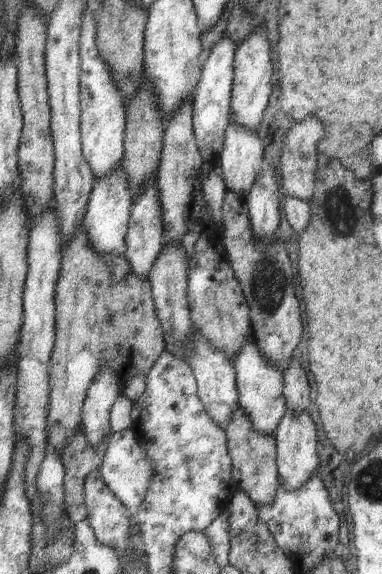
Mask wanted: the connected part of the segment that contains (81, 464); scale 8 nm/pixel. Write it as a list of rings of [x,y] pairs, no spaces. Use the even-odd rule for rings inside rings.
[[[83,428],[68,441],[62,452],[62,461],[66,468],[64,482],[65,510],[73,524],[85,521],[88,515],[86,507],[86,480],[90,472],[97,471],[106,454],[108,436],[99,444],[91,447]]]

